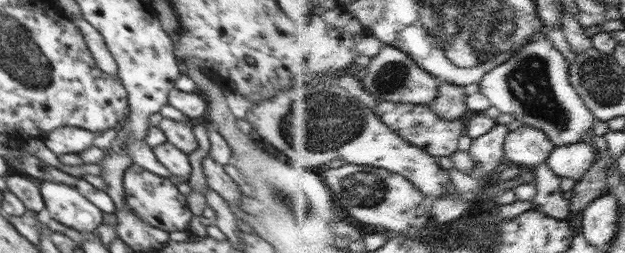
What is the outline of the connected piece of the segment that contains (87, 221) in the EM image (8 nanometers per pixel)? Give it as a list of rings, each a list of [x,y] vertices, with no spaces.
[[[39,181],[39,190],[52,219],[79,232],[95,232],[102,223],[98,209],[76,187],[55,181]]]

